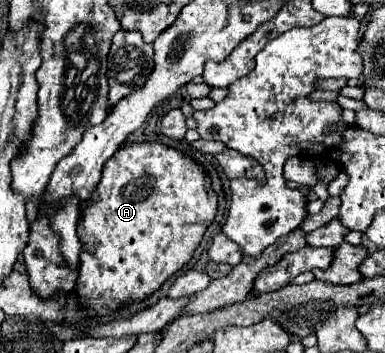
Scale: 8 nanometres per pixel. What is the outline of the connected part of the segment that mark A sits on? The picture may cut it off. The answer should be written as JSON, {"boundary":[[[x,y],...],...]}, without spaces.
{"boundary":[[[142,142],[142,144],[126,144],[120,150],[116,150],[116,154],[104,164],[102,170],[102,178],[98,182],[98,186],[92,190],[90,200],[84,204],[82,210],[82,222],[78,228],[80,240],[84,242],[84,254],[80,258],[80,270],[78,270],[78,282],[76,282],[76,294],[80,296],[80,302],[84,304],[84,316],[98,316],[98,314],[108,314],[110,310],[116,310],[120,304],[124,302],[136,302],[136,300],[144,300],[146,296],[150,296],[152,292],[156,292],[172,274],[176,274],[184,264],[188,264],[188,260],[192,258],[196,246],[202,240],[202,234],[206,232],[206,228],[212,224],[214,216],[218,210],[218,200],[216,200],[216,192],[210,186],[210,180],[206,178],[206,174],[200,170],[200,166],[188,158],[186,154],[182,154],[176,148],[170,146],[162,146],[158,142]]]}

